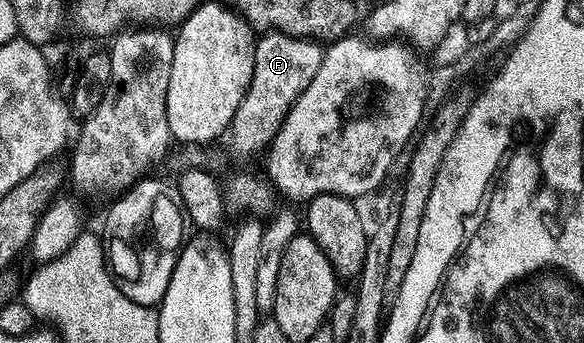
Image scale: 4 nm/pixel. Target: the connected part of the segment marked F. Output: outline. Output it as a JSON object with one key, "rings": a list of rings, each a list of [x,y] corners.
{"rings":[[[268,32],[257,37],[252,82],[227,128],[226,142],[232,155],[252,158],[267,151],[296,98],[300,98],[308,82],[316,78],[323,51],[321,43],[301,40],[298,36],[286,36],[283,32]]]}

